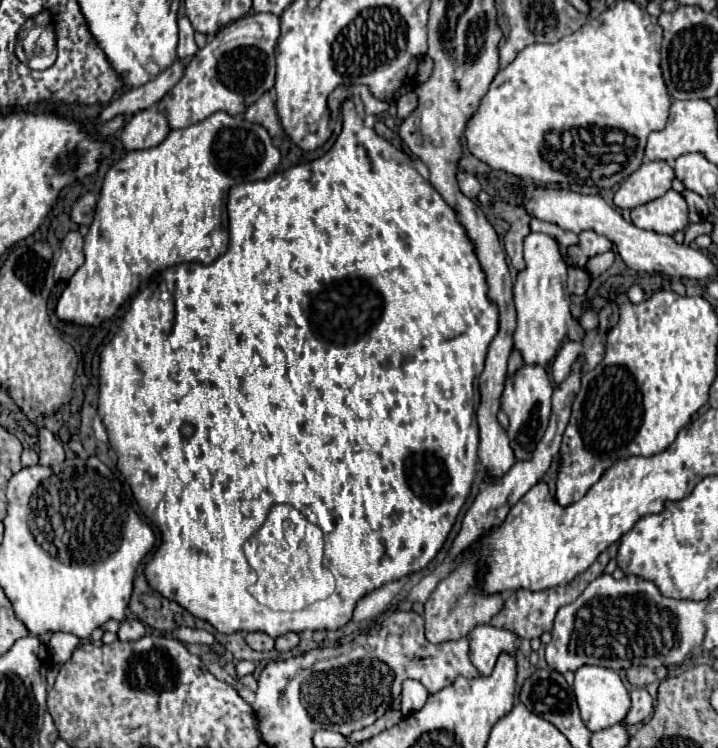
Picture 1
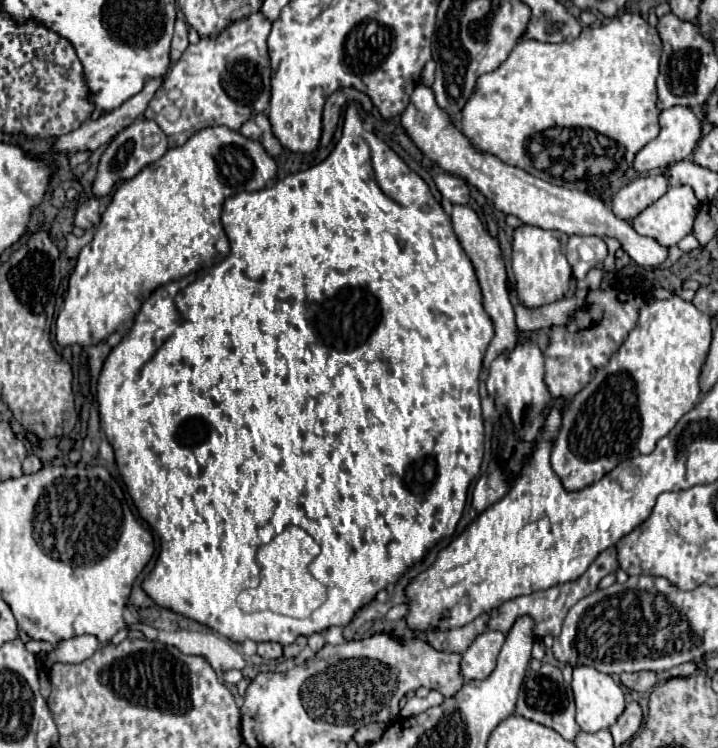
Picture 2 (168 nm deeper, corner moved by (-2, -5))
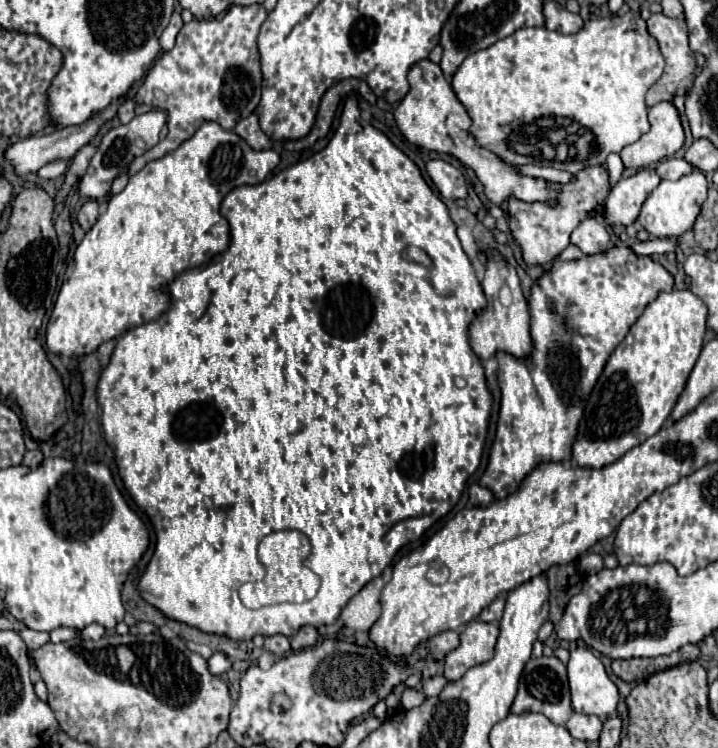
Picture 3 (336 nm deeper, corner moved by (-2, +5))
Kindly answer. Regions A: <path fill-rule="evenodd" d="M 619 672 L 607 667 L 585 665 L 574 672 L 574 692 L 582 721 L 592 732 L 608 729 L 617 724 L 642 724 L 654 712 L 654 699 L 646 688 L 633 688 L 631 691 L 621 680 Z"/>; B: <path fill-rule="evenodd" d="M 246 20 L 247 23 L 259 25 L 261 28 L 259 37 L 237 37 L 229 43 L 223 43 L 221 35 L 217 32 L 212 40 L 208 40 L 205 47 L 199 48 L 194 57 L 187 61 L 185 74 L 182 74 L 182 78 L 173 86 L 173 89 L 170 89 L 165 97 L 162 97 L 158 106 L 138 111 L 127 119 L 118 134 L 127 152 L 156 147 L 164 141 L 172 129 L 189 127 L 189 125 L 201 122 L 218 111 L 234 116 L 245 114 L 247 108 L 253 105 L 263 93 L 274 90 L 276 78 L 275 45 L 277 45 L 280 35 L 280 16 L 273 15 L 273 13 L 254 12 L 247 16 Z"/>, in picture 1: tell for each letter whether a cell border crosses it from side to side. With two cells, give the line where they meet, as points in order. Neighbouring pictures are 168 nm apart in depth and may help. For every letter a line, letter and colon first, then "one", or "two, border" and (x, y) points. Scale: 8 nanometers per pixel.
A: two, border (631, 691), (629, 693), (630, 708), (624, 718), (624, 723)
B: two, border (158, 106), (165, 115), (171, 130)

